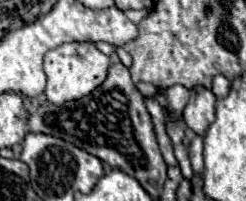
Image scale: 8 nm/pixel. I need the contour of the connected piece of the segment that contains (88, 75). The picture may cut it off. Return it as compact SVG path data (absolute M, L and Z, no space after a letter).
M66 43L44 55L44 73L46 73L46 89L44 95L48 103L62 105L66 101L74 101L92 93L106 79L110 67L110 59L96 49L94 43Z

